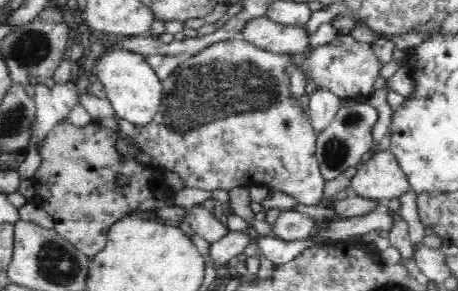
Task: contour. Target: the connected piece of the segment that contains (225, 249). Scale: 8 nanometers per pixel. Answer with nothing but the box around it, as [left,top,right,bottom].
[210,230,259,265]

